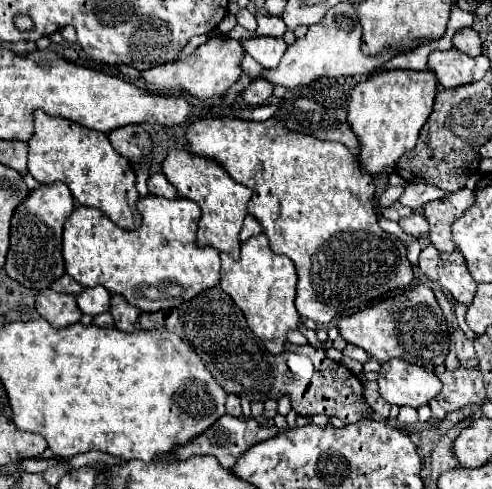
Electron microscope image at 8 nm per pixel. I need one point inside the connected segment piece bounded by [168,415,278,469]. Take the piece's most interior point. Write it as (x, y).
(227, 440)

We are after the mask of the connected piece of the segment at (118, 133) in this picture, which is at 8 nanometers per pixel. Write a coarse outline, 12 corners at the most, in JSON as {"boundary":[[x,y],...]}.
{"boundary":[[140,125],[108,133],[112,147],[130,161],[152,151],[150,135]]}

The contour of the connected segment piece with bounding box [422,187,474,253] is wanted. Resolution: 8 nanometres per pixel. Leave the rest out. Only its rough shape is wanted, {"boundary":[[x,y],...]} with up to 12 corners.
{"boundary":[[466,187],[424,205],[430,241],[440,253],[456,245],[450,225],[474,201]]}

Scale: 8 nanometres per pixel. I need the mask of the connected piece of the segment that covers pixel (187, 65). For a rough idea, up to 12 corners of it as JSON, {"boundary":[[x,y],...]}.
{"boundary":[[212,39],[140,73],[152,95],[210,101],[240,79],[244,49]]}

